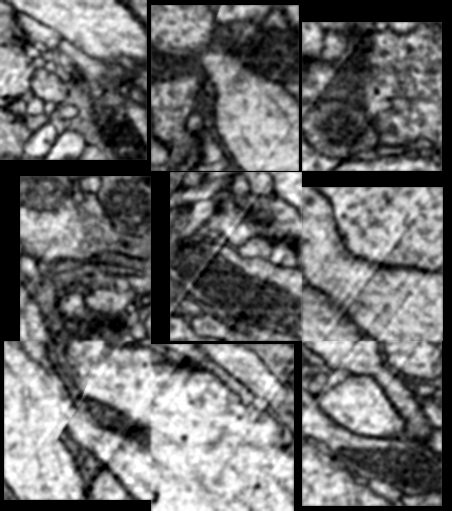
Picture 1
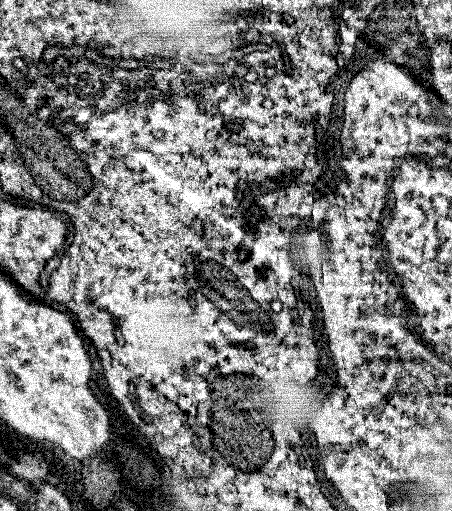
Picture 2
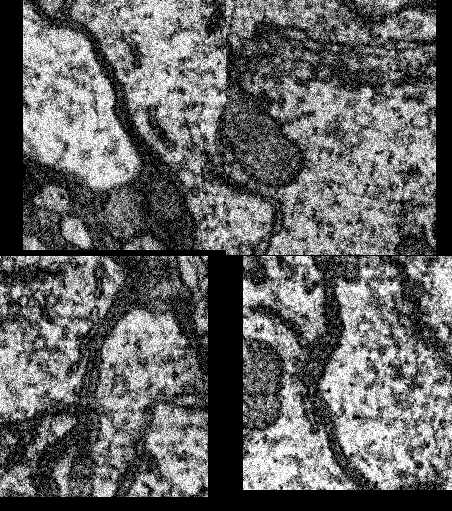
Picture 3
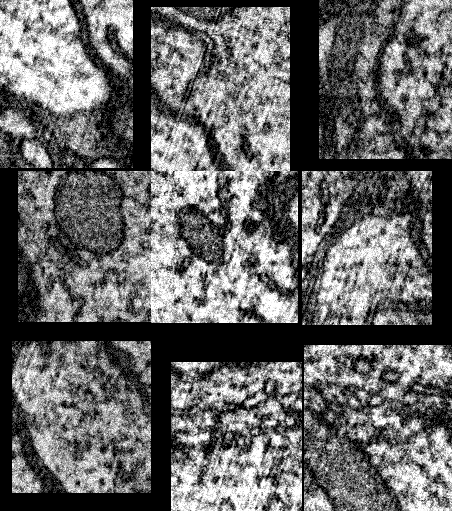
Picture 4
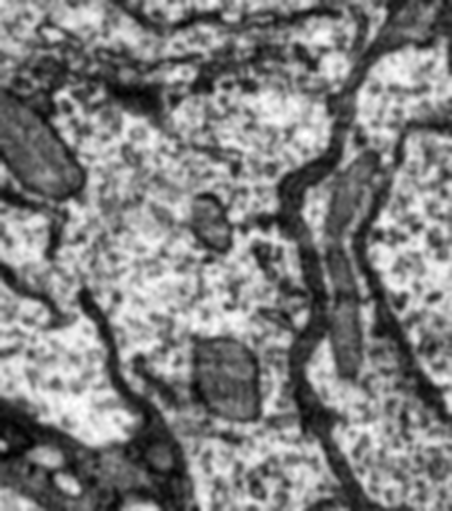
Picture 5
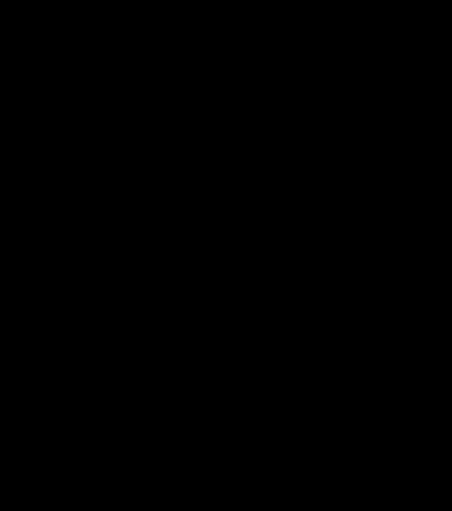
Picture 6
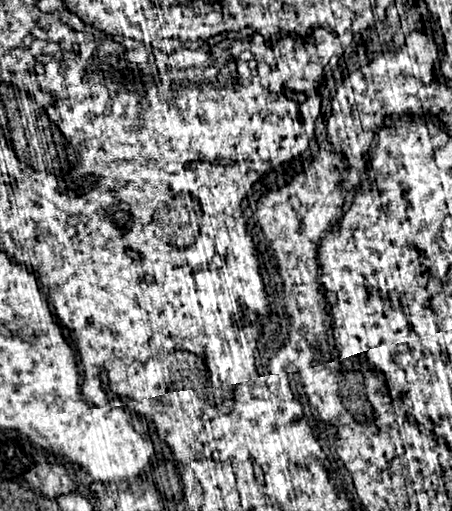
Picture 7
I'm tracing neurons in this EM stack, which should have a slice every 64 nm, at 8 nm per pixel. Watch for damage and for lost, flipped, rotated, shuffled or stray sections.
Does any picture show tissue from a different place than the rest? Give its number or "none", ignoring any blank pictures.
1

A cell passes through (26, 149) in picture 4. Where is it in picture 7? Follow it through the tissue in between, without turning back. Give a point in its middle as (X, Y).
(75, 505)

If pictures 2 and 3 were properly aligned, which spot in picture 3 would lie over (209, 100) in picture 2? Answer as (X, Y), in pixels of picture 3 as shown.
(416, 86)

